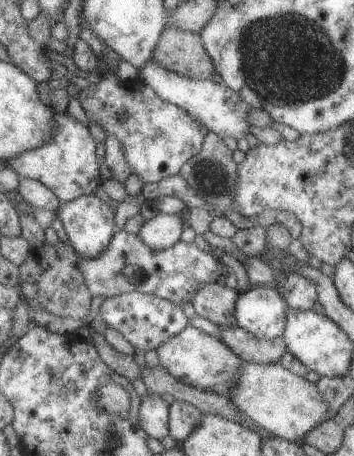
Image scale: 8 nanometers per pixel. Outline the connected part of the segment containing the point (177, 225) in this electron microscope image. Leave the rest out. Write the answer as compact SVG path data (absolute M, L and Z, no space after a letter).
M164 214L157 215L148 220L140 230L139 235L152 249L168 249L176 245L184 231L182 215Z

